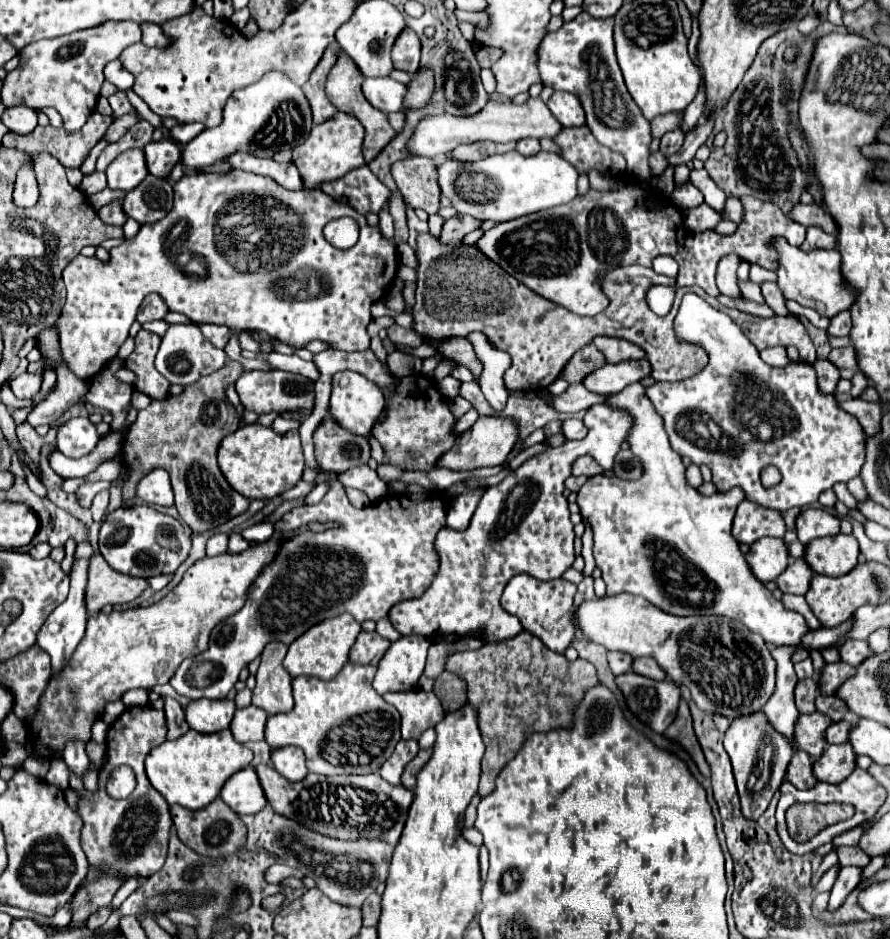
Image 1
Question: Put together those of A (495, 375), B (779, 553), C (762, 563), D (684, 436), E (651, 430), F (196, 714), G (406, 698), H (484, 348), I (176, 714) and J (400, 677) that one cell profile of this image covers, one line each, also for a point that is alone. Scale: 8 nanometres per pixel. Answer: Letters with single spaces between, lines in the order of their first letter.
A H
B C
D
E
F
G
I
J

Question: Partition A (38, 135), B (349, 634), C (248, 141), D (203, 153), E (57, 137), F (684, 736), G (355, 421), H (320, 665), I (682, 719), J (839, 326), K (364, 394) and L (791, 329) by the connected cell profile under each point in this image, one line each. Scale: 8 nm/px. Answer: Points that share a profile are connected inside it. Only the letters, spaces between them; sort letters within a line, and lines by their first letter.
A E
B H
C D
F I
G K
J
L

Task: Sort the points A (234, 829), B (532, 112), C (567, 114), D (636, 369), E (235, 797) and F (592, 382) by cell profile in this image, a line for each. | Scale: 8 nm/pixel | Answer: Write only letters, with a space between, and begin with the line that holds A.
A
B
C
D F
E

